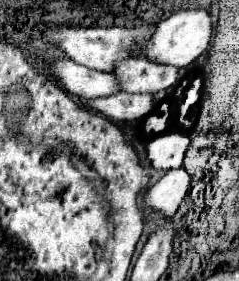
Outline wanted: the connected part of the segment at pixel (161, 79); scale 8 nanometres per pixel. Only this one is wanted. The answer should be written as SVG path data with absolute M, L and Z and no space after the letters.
M148 58L122 60L118 62L114 74L120 78L122 90L144 94L156 94L160 90L166 90L178 80L176 66L158 66L158 62L150 62Z

